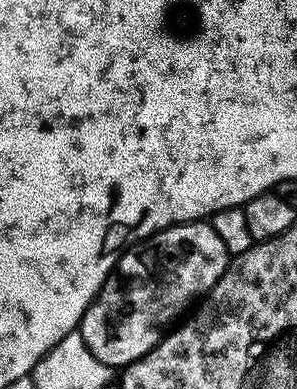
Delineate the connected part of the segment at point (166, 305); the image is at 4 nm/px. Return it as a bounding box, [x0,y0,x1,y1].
[79,221,230,367]

